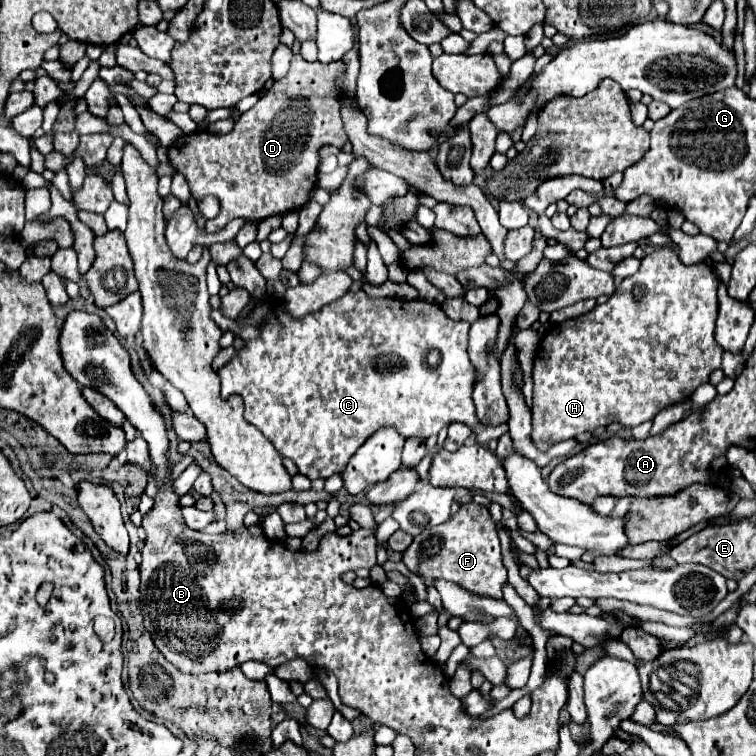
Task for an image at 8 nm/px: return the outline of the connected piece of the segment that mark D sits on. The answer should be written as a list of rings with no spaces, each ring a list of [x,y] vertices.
[[[299,54],[293,56],[291,68],[283,80],[273,82],[271,90],[259,98],[259,102],[243,112],[235,120],[235,128],[229,134],[209,134],[193,132],[185,134],[169,146],[169,162],[181,172],[191,188],[191,194],[201,200],[207,194],[213,194],[221,200],[221,214],[205,222],[207,232],[221,230],[233,218],[245,220],[265,220],[269,216],[283,216],[287,212],[297,212],[309,202],[309,192],[317,186],[319,170],[319,150],[323,146],[341,148],[347,142],[341,120],[341,104],[337,98],[337,88],[333,80],[341,74],[343,62],[307,62]]]

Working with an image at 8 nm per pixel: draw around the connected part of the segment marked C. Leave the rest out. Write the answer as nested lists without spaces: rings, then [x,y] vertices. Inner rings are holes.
[[[357,290],[357,292],[347,292],[343,298],[323,306],[319,312],[307,314],[303,318],[293,318],[285,312],[285,304],[283,304],[285,300],[275,300],[275,302],[281,302],[281,304],[269,304],[271,310],[269,310],[265,322],[259,324],[259,332],[261,332],[259,338],[249,340],[243,348],[237,348],[233,358],[225,366],[219,368],[221,396],[223,398],[229,398],[231,394],[241,396],[243,404],[245,404],[243,418],[249,424],[253,424],[255,428],[259,428],[263,432],[263,436],[267,436],[273,442],[273,446],[279,450],[279,454],[283,458],[291,458],[297,464],[299,472],[305,474],[307,478],[329,478],[329,476],[341,472],[347,466],[349,458],[355,454],[355,450],[369,436],[373,436],[379,428],[385,428],[385,426],[397,428],[397,432],[403,438],[427,440],[429,436],[437,436],[443,426],[449,426],[451,422],[463,422],[473,430],[479,444],[485,444],[489,440],[497,440],[509,430],[507,426],[487,428],[487,426],[481,426],[481,422],[477,422],[475,406],[473,406],[473,400],[471,400],[471,392],[473,392],[473,384],[475,384],[475,368],[469,362],[469,356],[467,356],[469,324],[467,322],[455,322],[455,320],[447,318],[445,312],[437,304],[431,304],[431,302],[425,302],[425,300],[411,300],[409,302],[409,300],[403,300],[403,298],[371,298],[363,290]],[[431,350],[437,350],[437,354],[439,354],[437,364],[431,364],[427,360]]]

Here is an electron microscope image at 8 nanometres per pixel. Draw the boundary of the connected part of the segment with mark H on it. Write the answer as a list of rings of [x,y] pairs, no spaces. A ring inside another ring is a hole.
[[[657,248],[641,258],[639,270],[617,284],[615,294],[591,312],[549,328],[533,362],[533,444],[549,450],[553,444],[619,422],[633,428],[651,420],[663,408],[677,404],[693,390],[709,382],[709,374],[721,368],[721,346],[713,336],[717,318],[719,282],[709,264],[685,266],[673,248]]]

